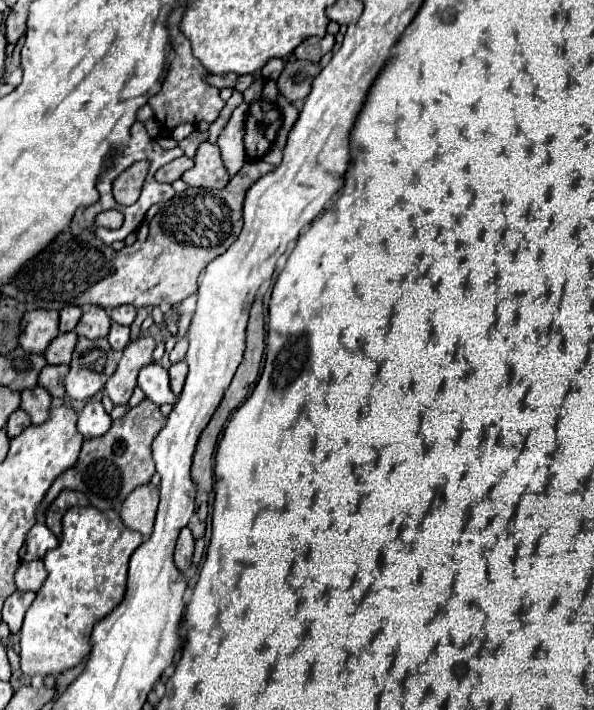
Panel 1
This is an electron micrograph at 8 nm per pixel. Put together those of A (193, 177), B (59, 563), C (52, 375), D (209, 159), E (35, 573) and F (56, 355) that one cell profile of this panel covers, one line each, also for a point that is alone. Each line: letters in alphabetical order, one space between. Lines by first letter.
A D
B
C
E
F

